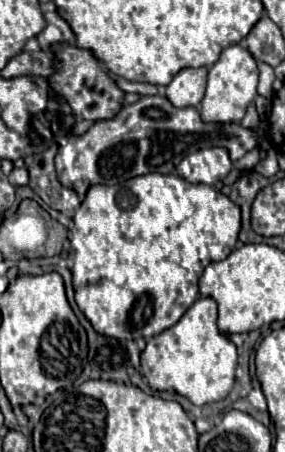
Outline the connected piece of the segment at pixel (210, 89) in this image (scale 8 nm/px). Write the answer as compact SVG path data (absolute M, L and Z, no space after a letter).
M239 43L225 47L221 51L221 57L217 59L217 63L211 65L211 69L209 69L207 93L199 105L201 119L205 123L211 123L211 121L239 123L245 115L247 105L257 95L257 79L259 79L259 71L257 71L257 61L253 59L253 55L249 55L249 51L245 51L245 47Z

